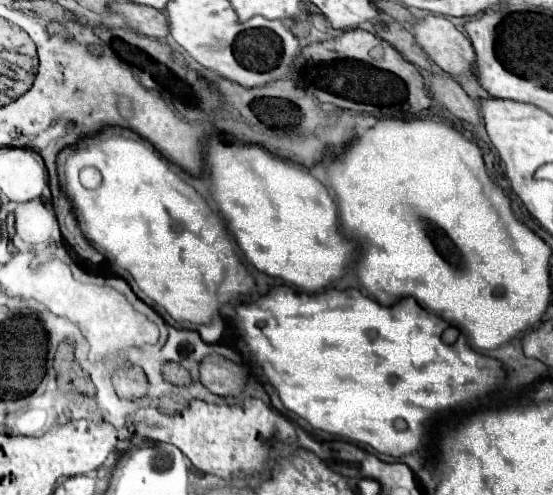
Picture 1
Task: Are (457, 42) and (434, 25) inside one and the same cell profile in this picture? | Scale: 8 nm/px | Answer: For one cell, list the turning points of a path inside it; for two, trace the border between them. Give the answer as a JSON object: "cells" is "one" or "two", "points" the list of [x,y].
{"cells":"one","points":[[443,40]]}

